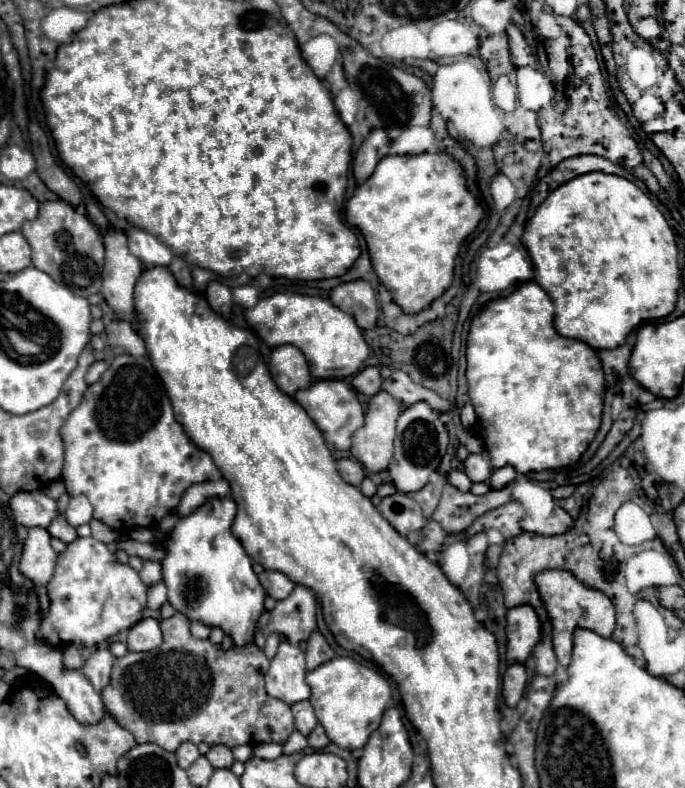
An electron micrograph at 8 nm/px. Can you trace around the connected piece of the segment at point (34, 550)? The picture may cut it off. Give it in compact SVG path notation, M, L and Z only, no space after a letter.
M30 528L20 558L20 572L34 582L34 586L46 586L54 574L58 554L52 550L50 534L44 528Z

